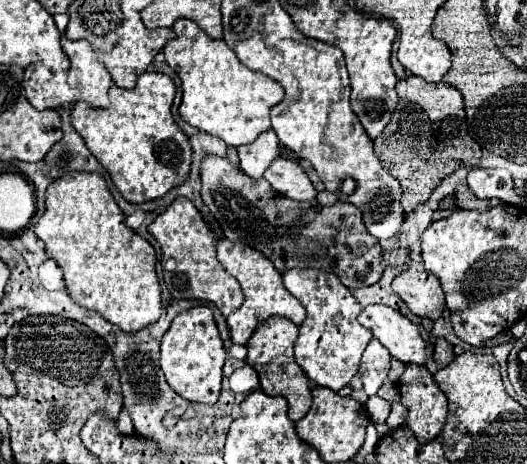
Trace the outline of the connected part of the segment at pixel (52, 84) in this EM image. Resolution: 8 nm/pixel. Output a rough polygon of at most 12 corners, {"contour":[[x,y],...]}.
{"contour":[[63,40],[69,68],[24,68],[37,110],[109,106],[109,72],[85,40]]}

